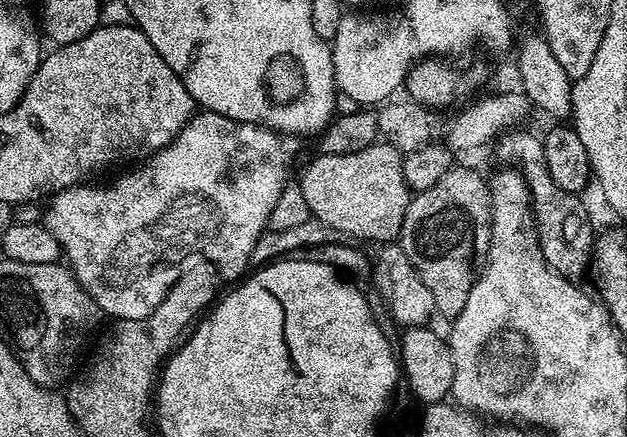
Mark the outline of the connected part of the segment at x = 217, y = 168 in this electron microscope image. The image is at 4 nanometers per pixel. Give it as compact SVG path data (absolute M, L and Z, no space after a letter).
M196 111L195 115L181 130L181 134L177 134L177 138L169 146L165 146L160 152L154 153L146 162L140 163L136 167L140 167L136 172L131 172L128 176L123 176L120 180L105 185L104 188L76 186L67 188L64 192L55 193L49 200L51 209L48 212L46 209L42 213L41 223L43 227L49 230L49 234L53 234L53 238L57 238L57 242L63 247L63 254L71 273L75 275L80 286L90 294L93 302L97 302L100 313L104 317L111 316L110 318L115 320L145 318L150 312L155 311L155 307L165 298L165 294L169 294L173 282L177 282L177 278L183 273L184 268L192 263L193 258L213 258L213 263L224 281L238 281L248 271L253 246L257 246L257 242L262 238L264 232L268 231L273 206L277 206L277 198L281 198L284 188L288 187L289 184L289 180L287 180L287 152L283 149L282 142L284 143L280 133L273 132L270 128L263 128L259 124L237 122L233 118L225 118L216 112Z

